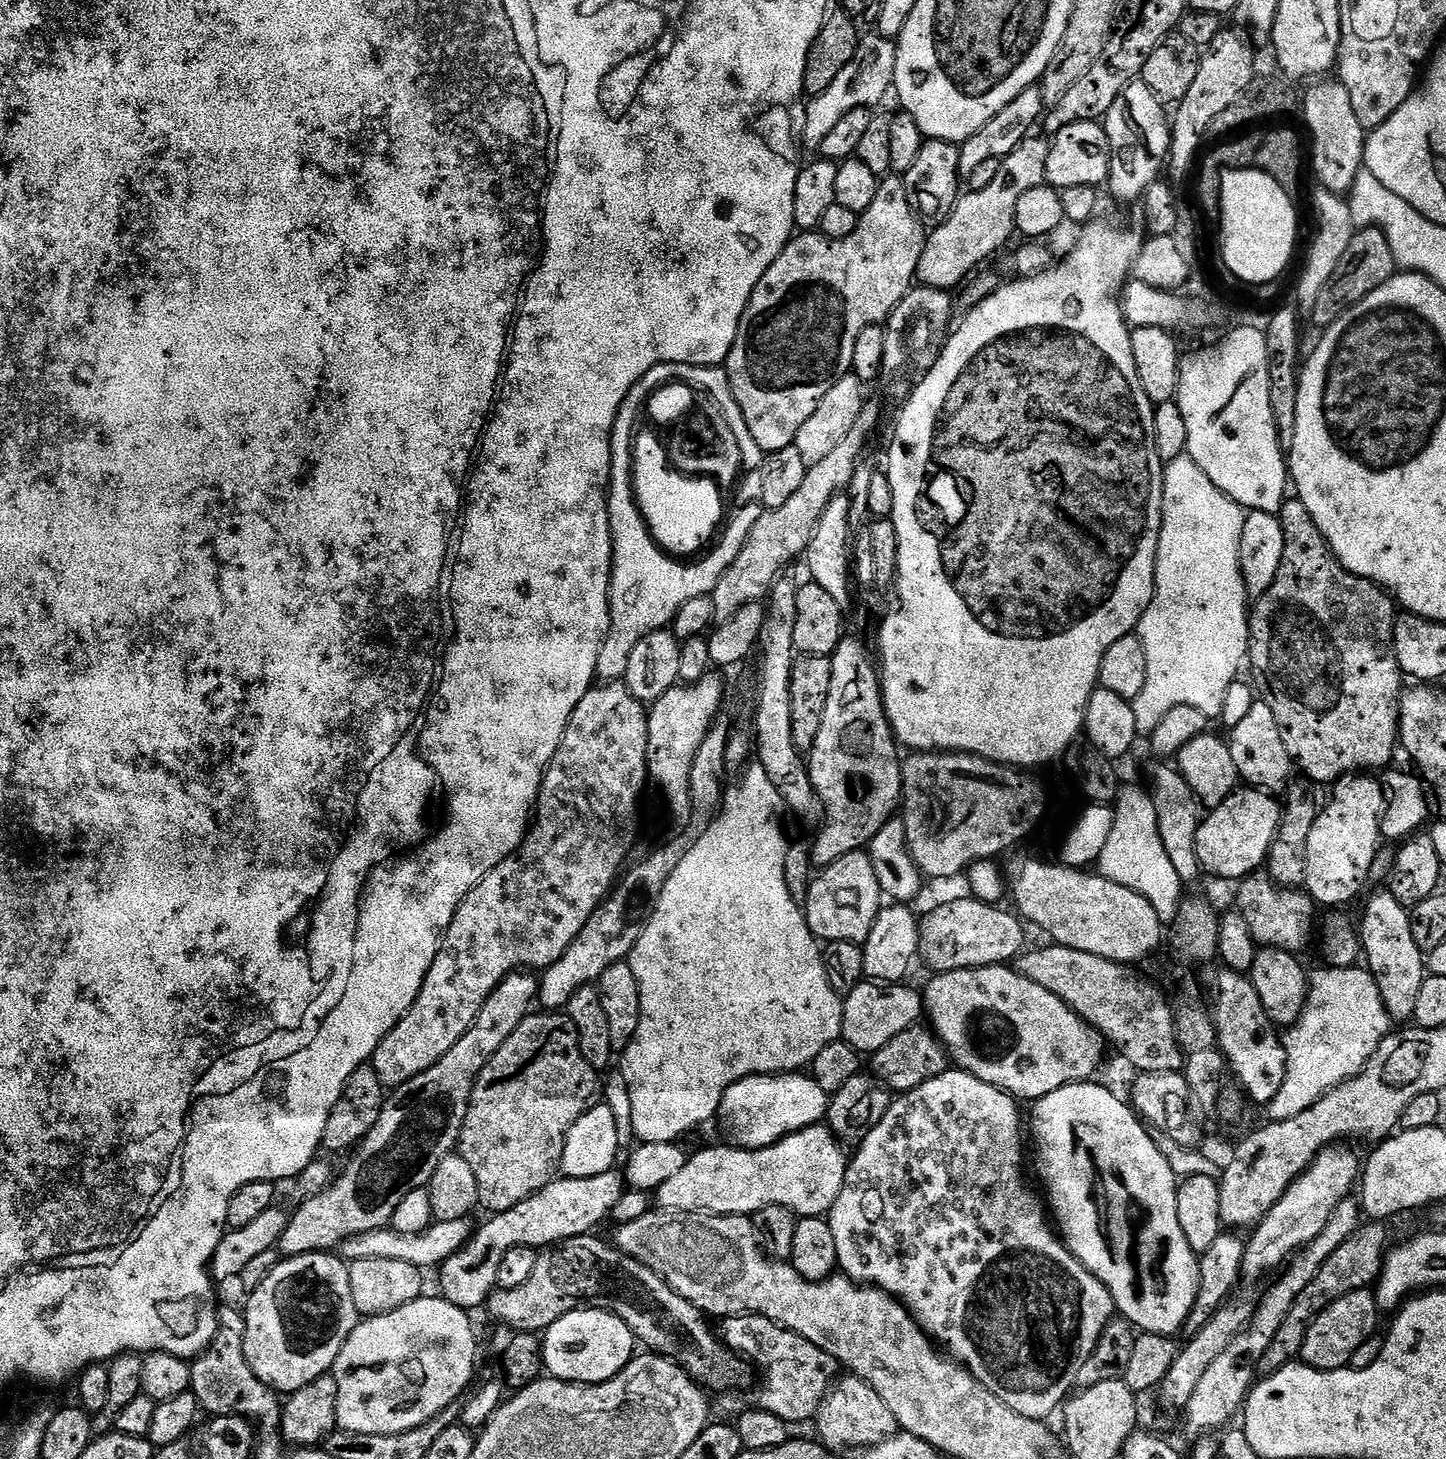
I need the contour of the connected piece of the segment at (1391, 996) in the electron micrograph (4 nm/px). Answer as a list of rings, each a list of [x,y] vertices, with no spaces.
[[[1391,890],[1380,891],[1384,892],[1369,898],[1368,905],[1364,908],[1364,917],[1358,920],[1362,956],[1365,961],[1368,959],[1367,971],[1372,973],[1388,1015],[1393,1021],[1408,1022],[1412,1020],[1418,993],[1422,991],[1422,982],[1426,975],[1426,956],[1420,951],[1418,942],[1414,942],[1409,909],[1398,902],[1398,898],[1394,898]]]

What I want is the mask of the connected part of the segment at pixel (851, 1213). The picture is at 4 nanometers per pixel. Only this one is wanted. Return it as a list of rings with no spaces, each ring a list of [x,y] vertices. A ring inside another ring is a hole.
[[[959,1070],[938,1074],[938,1078],[930,1078],[930,1082],[922,1082],[922,1086],[897,1095],[891,1106],[885,1110],[878,1126],[874,1126],[874,1130],[870,1130],[870,1134],[859,1141],[857,1148],[860,1149],[857,1150],[856,1157],[848,1160],[844,1185],[826,1219],[830,1230],[834,1230],[834,1246],[838,1246],[836,1262],[843,1275],[855,1280],[857,1285],[881,1288],[883,1292],[895,1296],[915,1316],[920,1327],[933,1341],[943,1346],[951,1359],[963,1364],[975,1380],[982,1382],[982,1386],[990,1390],[990,1394],[994,1394],[1002,1402],[1006,1402],[1010,1410],[1026,1418],[1044,1420],[1056,1407],[1057,1411],[1077,1387],[1078,1370],[1086,1366],[1086,1358],[1090,1358],[1094,1346],[1098,1346],[1098,1338],[1104,1327],[1114,1318],[1117,1306],[1108,1287],[1097,1276],[1090,1274],[1086,1266],[1082,1266],[1082,1262],[1054,1231],[1041,1193],[1032,1189],[1032,1184],[1024,1173],[1026,1124],[1025,1121],[1024,1124],[1020,1121],[1019,1107],[1021,1105],[1001,1088],[990,1086],[968,1072]]]

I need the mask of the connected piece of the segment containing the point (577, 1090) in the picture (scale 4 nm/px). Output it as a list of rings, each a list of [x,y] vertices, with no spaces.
[[[540,1010],[535,1014],[529,1014],[518,1026],[518,1030],[514,1030],[514,1034],[510,1034],[510,1038],[506,1038],[506,1042],[502,1042],[502,1050],[498,1050],[498,1054],[494,1054],[494,1058],[490,1058],[490,1062],[486,1062],[486,1066],[480,1071],[474,1082],[474,1090],[468,1103],[466,1118],[460,1131],[458,1154],[462,1158],[466,1158],[466,1162],[470,1162],[470,1167],[474,1169],[474,1178],[478,1178],[478,1186],[480,1187],[480,1204],[483,1207],[488,1207],[489,1213],[495,1214],[510,1210],[511,1207],[518,1205],[524,1199],[538,1194],[538,1190],[542,1190],[557,1179],[558,1173],[561,1171],[560,1163],[568,1131],[572,1129],[574,1122],[578,1122],[578,1118],[582,1118],[582,1114],[586,1114],[601,1103],[603,1096],[600,1095],[604,1092],[604,1084],[600,1081],[599,1075],[601,1076],[601,1073],[589,1062],[588,1057],[582,1054],[578,1042],[578,1030],[574,1026],[574,1022],[567,1014],[561,1014],[556,1010]]]

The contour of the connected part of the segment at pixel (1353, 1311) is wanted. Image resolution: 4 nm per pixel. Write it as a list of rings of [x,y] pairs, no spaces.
[[[1372,1288],[1354,1290],[1338,1298],[1333,1304],[1326,1306],[1326,1310],[1322,1310],[1322,1314],[1318,1314],[1318,1318],[1314,1318],[1314,1322],[1308,1325],[1306,1342],[1302,1342],[1299,1359],[1323,1372],[1349,1367],[1358,1346],[1362,1346],[1362,1342],[1366,1342],[1371,1336],[1377,1335],[1376,1323],[1380,1317],[1382,1311]]]

